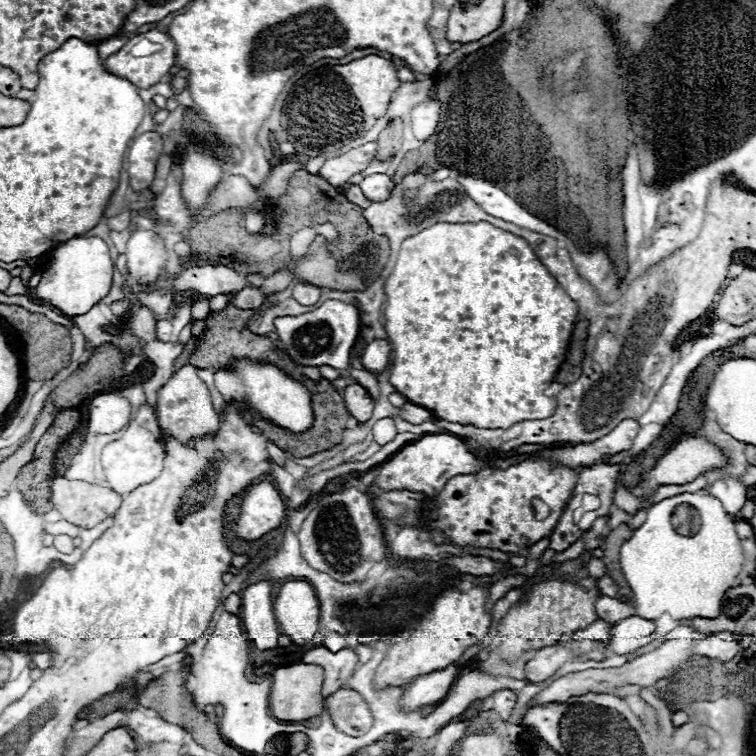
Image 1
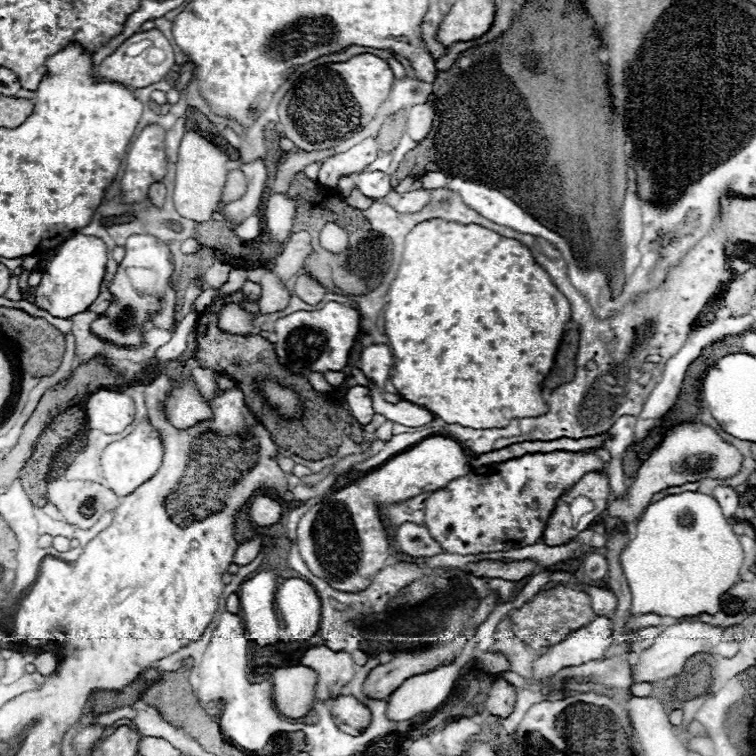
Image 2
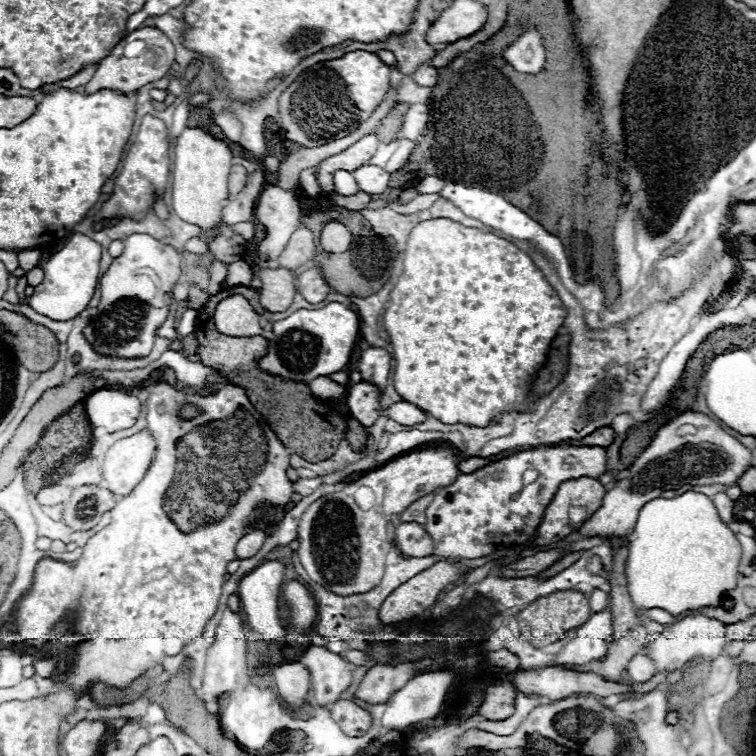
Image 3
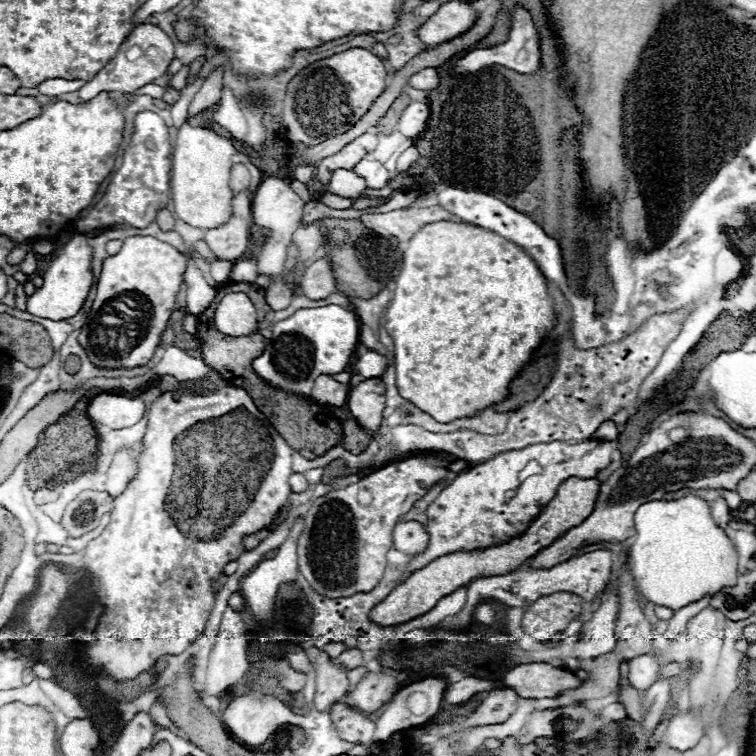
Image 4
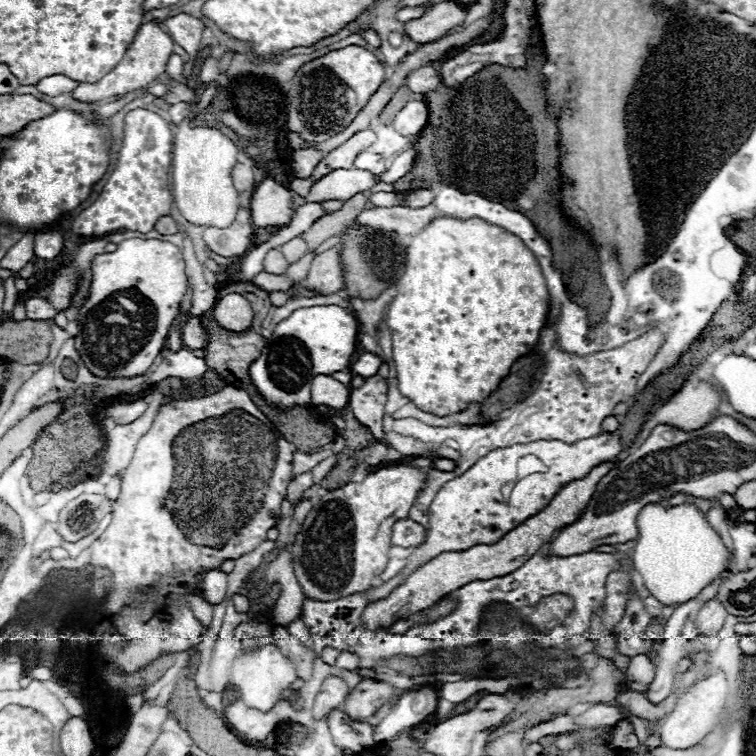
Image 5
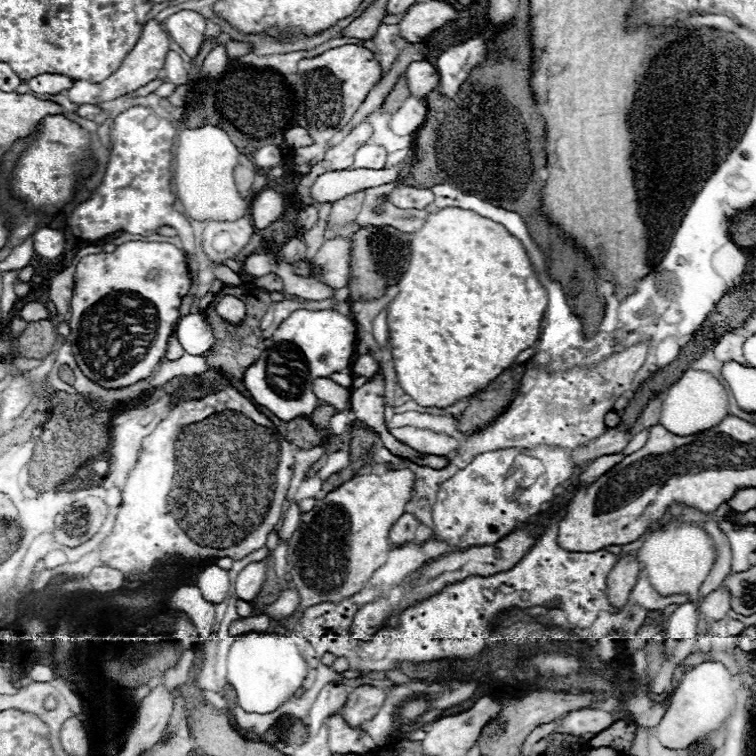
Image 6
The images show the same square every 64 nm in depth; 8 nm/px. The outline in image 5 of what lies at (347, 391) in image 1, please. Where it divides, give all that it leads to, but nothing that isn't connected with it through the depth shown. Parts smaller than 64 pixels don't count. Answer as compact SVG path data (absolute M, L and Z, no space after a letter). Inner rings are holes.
M378 372L376 376L368 378L360 388L354 388L350 392L350 410L354 412L356 420L370 428L370 432L380 440L388 442L384 438L382 418L384 418L384 404L386 404L386 372Z

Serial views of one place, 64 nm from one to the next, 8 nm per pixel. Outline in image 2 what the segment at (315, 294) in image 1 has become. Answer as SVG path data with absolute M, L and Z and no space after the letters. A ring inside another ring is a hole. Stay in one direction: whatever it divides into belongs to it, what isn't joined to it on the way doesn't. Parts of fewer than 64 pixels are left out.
M302 274L296 278L296 284L294 284L294 294L304 300L306 304L318 304L324 294L328 292L328 288L324 288L318 280L314 280L310 274Z

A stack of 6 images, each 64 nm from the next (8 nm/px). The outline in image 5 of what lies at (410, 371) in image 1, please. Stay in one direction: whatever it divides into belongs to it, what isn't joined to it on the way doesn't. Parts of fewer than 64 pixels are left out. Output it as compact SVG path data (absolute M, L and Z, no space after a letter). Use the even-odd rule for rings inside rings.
M434 218L412 238L406 250L406 270L396 282L396 288L396 296L391 286L384 292L392 296L386 324L392 334L398 388L420 410L438 416L460 412L470 402L482 402L498 388L500 380L508 376L510 366L536 346L550 302L538 262L522 240L478 218Z

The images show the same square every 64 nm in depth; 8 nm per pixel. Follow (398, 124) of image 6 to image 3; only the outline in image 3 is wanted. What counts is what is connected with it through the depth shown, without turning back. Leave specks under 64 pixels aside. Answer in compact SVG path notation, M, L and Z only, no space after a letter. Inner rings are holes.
M412 104L402 122L402 136L410 140L420 140L426 132L426 124L430 118L428 104Z

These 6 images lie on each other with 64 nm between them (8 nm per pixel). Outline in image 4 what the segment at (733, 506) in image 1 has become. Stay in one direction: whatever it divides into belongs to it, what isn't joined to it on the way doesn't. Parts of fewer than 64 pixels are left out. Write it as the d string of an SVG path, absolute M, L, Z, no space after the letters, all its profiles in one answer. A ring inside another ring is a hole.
M718 498L718 500L712 504L710 514L714 516L714 522L716 522L720 528L726 528L726 524L730 522L730 508L726 506L724 498Z

